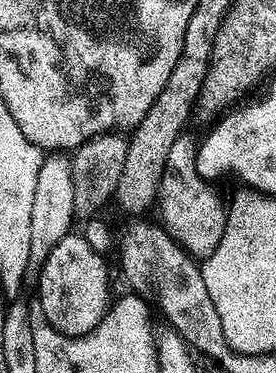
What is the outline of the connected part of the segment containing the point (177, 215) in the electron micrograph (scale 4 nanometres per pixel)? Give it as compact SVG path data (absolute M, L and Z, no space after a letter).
M185 132L181 136L177 136L177 140L173 140L173 145L169 147L169 156L165 160L165 168L163 169L163 177L159 182L157 198L159 205L163 208L162 225L168 234L187 251L188 254L196 259L202 260L213 252L213 248L217 248L217 244L221 240L221 232L225 232L225 220L227 219L227 208L224 199L219 199L219 194L214 190L212 183L199 175L195 167L197 160L197 152L199 151L199 142L197 138L191 135L191 132Z

